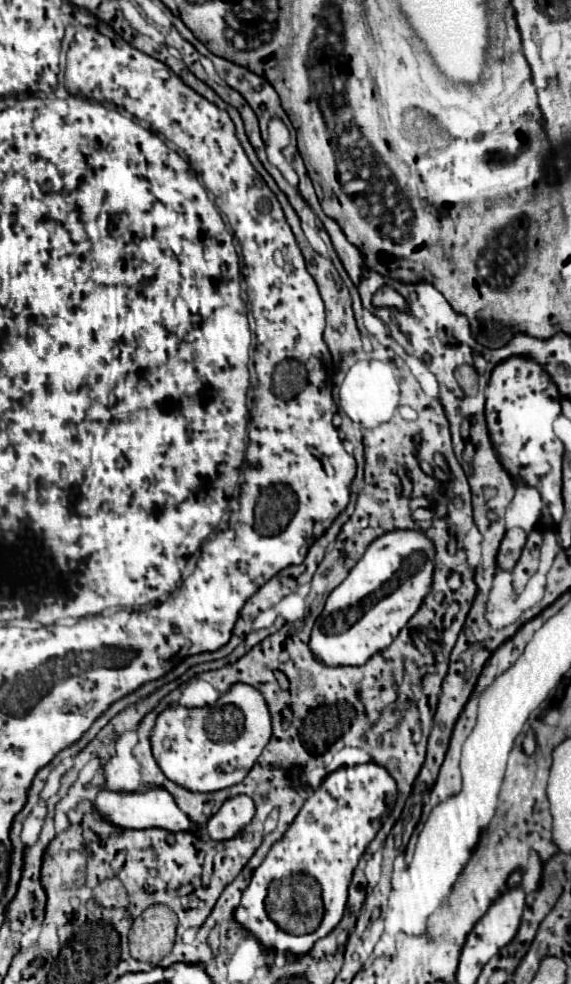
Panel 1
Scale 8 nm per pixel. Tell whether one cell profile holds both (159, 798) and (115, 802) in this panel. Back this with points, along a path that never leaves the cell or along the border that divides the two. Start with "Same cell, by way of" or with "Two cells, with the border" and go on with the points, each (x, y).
Same cell, by way of (161, 802)

